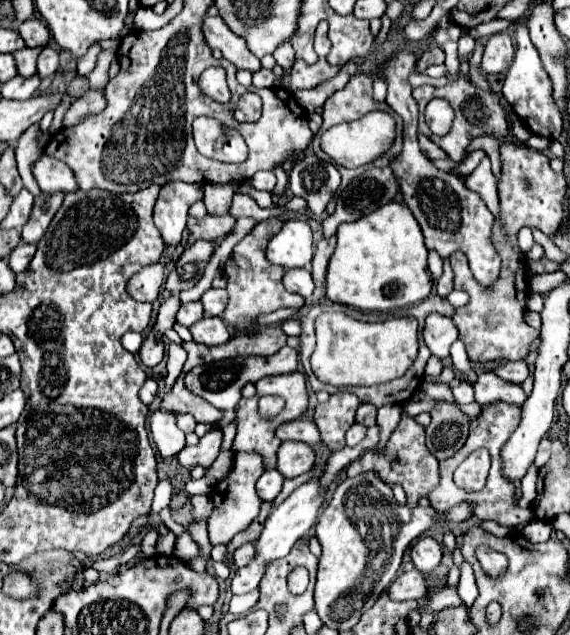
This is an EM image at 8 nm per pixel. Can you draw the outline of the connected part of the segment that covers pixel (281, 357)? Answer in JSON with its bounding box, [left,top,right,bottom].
[186,347,298,437]

